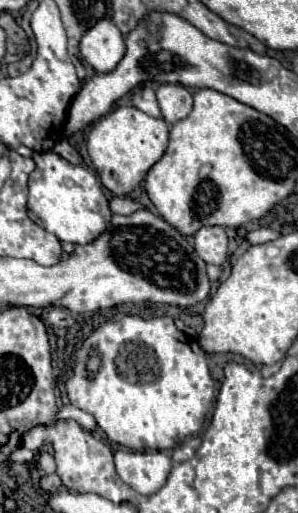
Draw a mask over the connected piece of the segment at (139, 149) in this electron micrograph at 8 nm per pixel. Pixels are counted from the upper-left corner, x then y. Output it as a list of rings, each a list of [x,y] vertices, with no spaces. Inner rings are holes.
[[[134,106],[114,108],[100,118],[88,134],[88,156],[102,180],[114,196],[126,196],[144,180],[144,174],[154,166],[168,146],[168,124],[164,118],[152,118]]]

